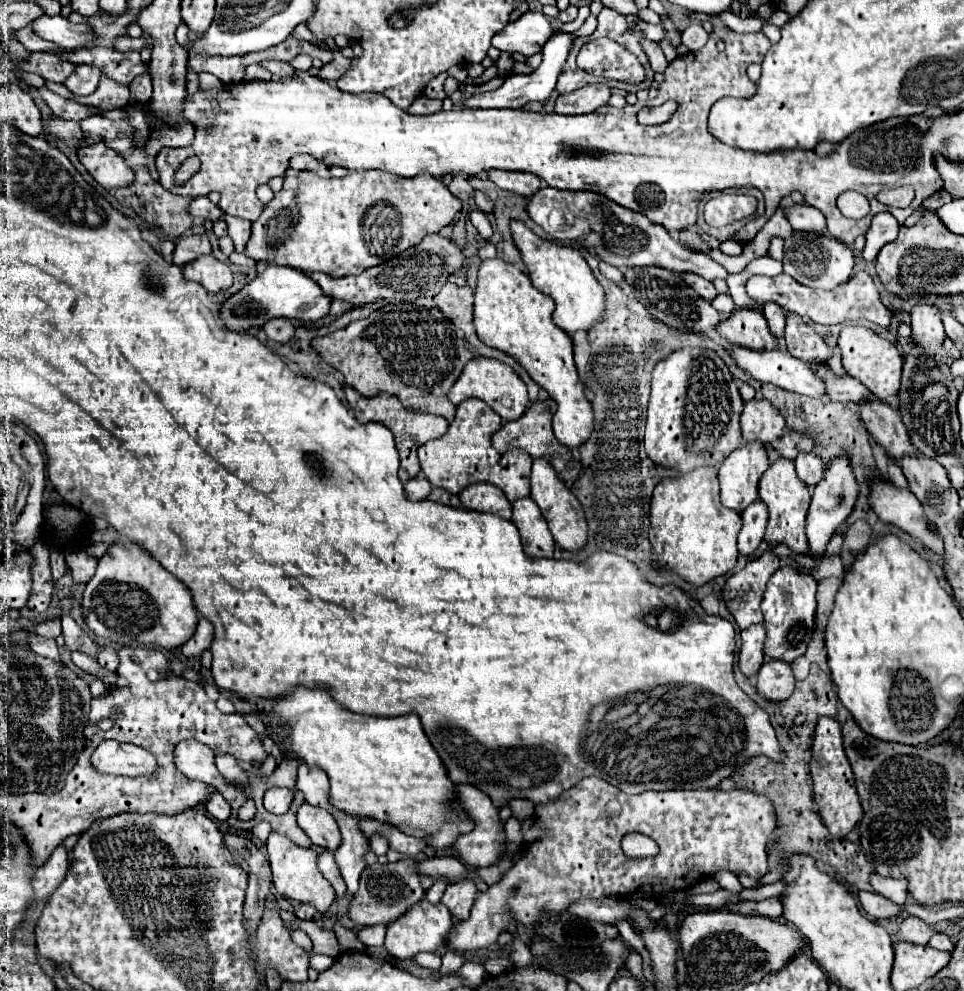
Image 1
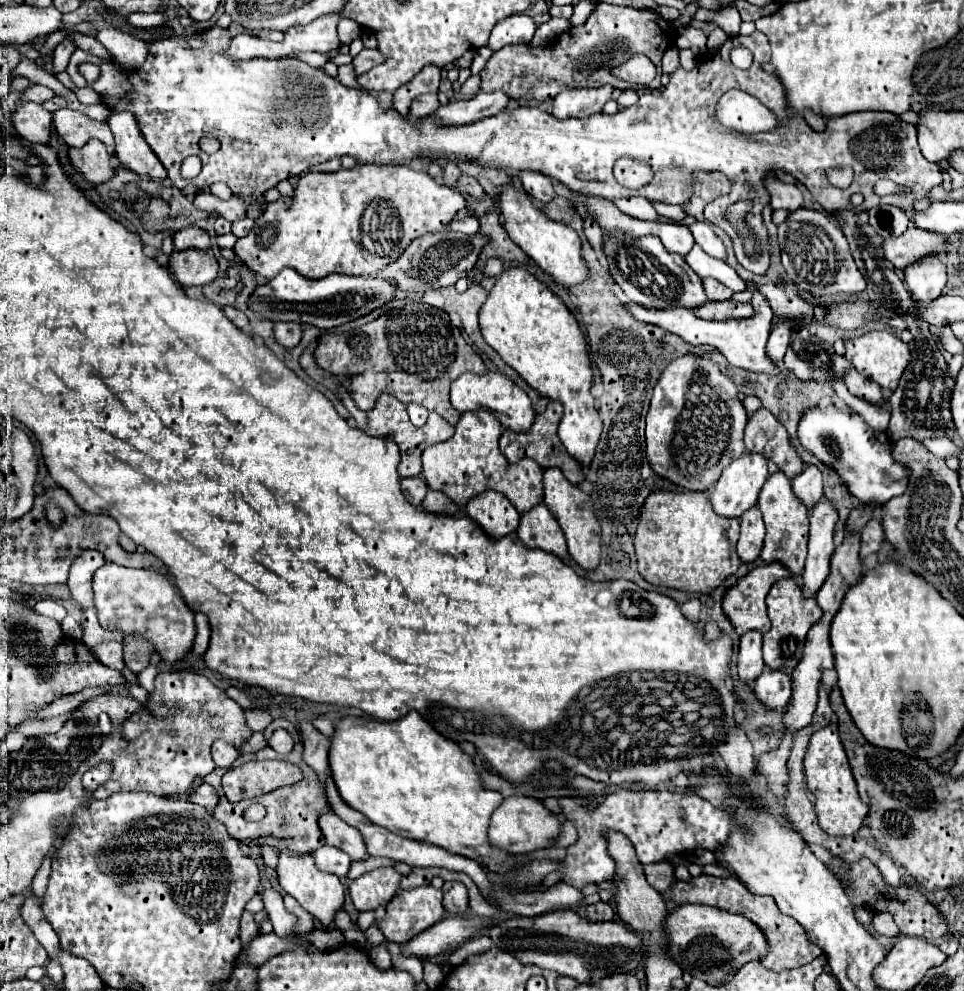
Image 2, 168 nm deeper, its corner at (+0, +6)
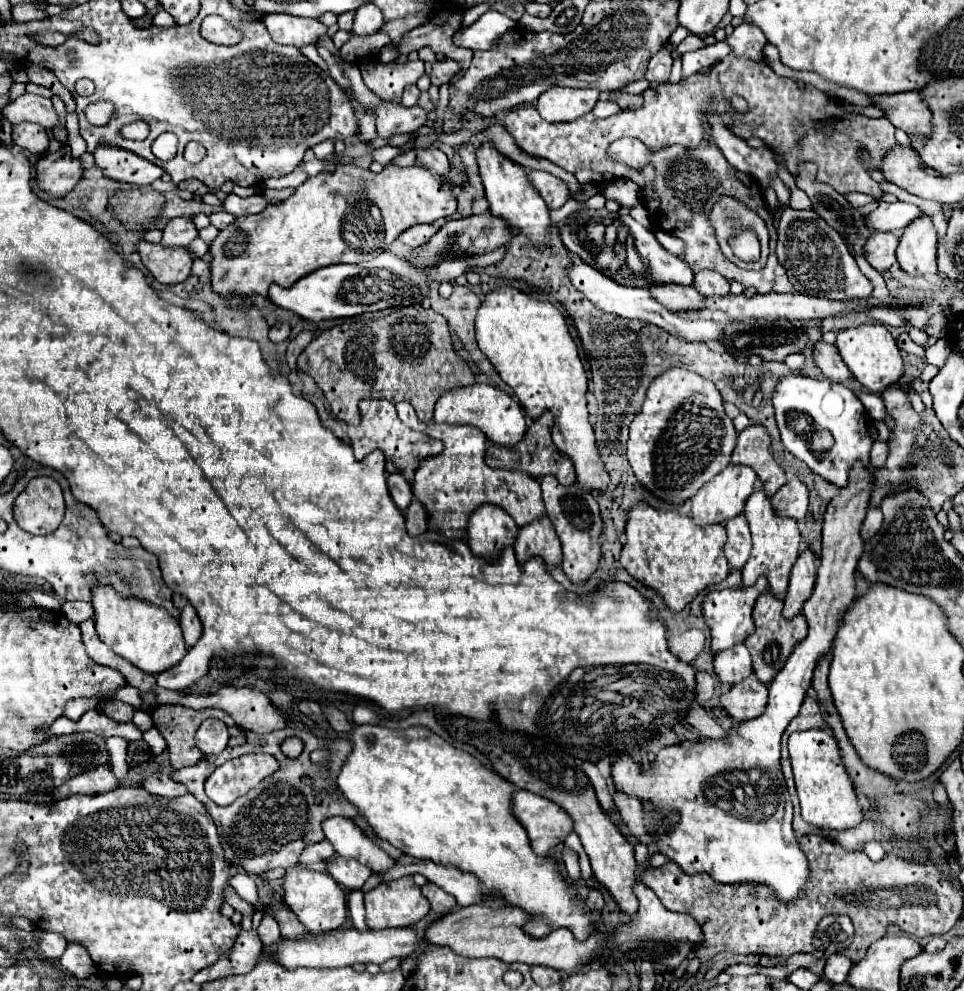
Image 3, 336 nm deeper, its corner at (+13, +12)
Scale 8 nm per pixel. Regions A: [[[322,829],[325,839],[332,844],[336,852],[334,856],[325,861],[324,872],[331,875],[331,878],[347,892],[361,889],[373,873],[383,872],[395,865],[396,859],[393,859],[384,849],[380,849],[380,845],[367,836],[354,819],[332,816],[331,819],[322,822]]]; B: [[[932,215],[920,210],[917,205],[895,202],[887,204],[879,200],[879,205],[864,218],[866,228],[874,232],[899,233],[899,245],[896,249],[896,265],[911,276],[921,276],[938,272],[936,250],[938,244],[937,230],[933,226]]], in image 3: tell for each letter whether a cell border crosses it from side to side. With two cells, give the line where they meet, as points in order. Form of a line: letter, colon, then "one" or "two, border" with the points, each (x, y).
A: two, border (335, 853), (356, 859), (374, 872)
B: two, border (925, 212), (918, 215), (898, 232)

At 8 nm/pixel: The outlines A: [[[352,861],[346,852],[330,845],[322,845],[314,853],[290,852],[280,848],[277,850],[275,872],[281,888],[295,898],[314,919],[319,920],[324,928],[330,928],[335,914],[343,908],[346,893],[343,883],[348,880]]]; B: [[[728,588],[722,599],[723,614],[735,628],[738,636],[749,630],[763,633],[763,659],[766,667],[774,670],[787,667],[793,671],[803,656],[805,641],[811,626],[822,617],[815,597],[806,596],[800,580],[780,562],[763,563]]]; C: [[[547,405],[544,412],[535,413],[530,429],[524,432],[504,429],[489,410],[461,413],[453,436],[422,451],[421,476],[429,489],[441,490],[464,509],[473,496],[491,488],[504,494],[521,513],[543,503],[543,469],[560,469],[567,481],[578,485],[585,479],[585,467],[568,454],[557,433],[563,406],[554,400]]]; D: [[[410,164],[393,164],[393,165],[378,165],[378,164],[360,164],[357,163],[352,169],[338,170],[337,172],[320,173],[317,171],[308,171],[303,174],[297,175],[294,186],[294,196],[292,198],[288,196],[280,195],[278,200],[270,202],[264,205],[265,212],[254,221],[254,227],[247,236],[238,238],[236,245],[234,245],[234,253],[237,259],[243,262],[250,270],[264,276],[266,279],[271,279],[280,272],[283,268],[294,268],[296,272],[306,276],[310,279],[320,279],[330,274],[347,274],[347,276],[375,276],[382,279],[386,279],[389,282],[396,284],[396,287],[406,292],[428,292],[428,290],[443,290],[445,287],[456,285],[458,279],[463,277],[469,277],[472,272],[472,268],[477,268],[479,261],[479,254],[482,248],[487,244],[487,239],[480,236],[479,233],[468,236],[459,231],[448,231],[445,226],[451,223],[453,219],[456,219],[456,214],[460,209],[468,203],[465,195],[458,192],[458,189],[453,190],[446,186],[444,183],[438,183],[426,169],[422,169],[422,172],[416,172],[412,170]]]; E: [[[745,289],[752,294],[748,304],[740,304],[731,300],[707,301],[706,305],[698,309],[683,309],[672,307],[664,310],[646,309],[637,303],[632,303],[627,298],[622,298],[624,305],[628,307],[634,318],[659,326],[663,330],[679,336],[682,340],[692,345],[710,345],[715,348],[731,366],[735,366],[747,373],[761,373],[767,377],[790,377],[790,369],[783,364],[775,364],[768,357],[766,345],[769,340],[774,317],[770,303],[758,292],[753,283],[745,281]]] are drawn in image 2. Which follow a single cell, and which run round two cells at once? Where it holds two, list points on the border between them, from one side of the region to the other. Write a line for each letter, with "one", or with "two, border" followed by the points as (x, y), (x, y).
A: two, border (313, 853), (314, 862), (321, 869), (334, 873), (343, 882)
B: two, border (793, 577), (779, 578), (765, 595), (766, 613), (770, 624), (769, 628), (763, 633)
C: two, border (504, 429), (498, 439), (498, 449), (511, 462), (527, 456), (531, 457), (543, 468)
D: two, border (446, 230), (427, 231), (419, 235), (394, 261), (388, 263), (374, 274)
E: two, border (750, 303), (754, 313), (752, 317), (745, 318), (708, 320), (695, 315), (693, 310)

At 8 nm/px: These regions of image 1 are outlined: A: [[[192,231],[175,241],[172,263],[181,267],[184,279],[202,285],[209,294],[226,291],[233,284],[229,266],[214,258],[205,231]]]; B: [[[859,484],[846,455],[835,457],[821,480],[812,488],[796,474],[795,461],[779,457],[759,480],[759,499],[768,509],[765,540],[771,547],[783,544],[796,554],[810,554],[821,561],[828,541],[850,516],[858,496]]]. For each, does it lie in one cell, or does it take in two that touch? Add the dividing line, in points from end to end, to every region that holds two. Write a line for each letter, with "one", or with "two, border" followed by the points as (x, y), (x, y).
A: two, border (211, 255), (200, 255), (196, 259), (180, 266)
B: two, border (811, 488), (810, 503), (804, 521), (809, 553)

